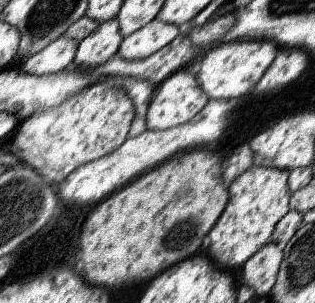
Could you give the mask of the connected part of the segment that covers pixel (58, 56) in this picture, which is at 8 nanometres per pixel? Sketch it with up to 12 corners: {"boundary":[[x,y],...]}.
{"boundary":[[60,36],[19,65],[45,76],[69,68],[78,42]]}

